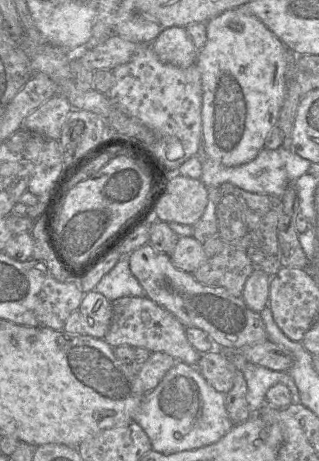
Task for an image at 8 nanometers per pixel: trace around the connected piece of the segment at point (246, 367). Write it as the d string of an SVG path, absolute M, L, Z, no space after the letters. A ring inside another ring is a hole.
M239 352L228 354L237 370L240 370L247 383L247 403L251 415L257 414L266 403L267 391L276 384L285 385L290 393L293 404L300 403L299 390L286 371L273 371L249 362Z

